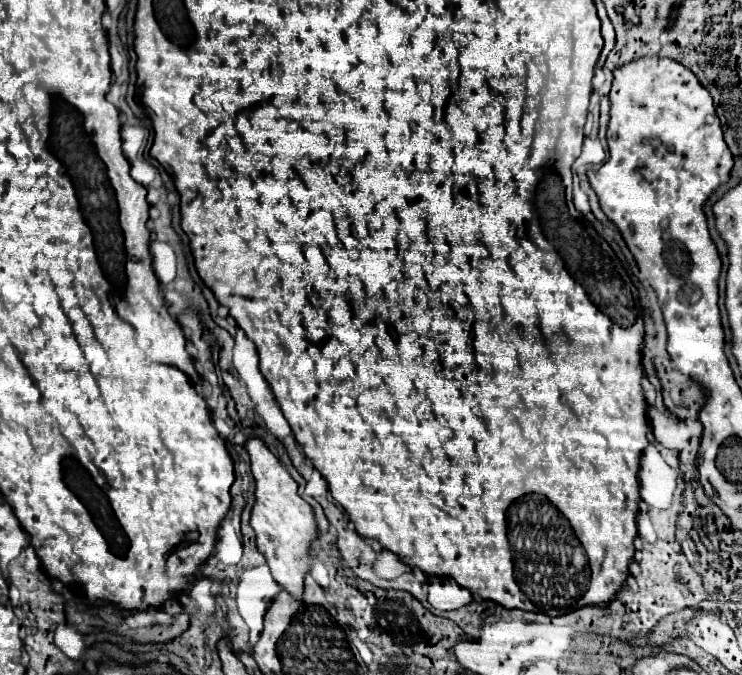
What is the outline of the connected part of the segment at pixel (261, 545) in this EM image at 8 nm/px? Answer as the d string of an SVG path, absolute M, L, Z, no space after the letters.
M250 438L246 442L246 452L250 454L252 476L256 482L256 502L252 506L250 526L256 534L258 550L264 554L274 580L294 598L302 598L304 574L310 572L310 542L316 536L314 512L310 504L298 496L296 480L288 474L288 470L280 464L280 460L268 450L262 440Z

